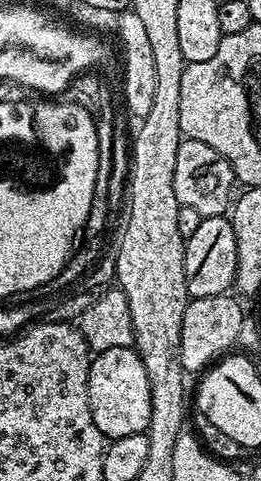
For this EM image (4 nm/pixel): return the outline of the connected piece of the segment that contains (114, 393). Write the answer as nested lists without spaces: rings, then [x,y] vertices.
[[[132,347],[100,350],[92,357],[89,368],[89,408],[93,412],[93,424],[97,424],[104,439],[146,434],[147,425],[151,419],[149,376],[145,372],[145,364],[141,360],[141,356]]]

